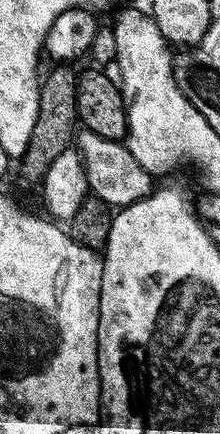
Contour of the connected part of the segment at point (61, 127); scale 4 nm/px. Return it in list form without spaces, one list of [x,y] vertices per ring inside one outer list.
[[[56,65],[53,71],[43,76],[40,85],[40,100],[38,101],[38,121],[34,121],[34,130],[30,133],[30,145],[26,145],[26,153],[18,161],[20,175],[28,183],[43,184],[46,169],[54,165],[64,151],[69,150],[70,142],[77,126],[76,117],[76,81],[77,72],[71,71],[71,66]]]

